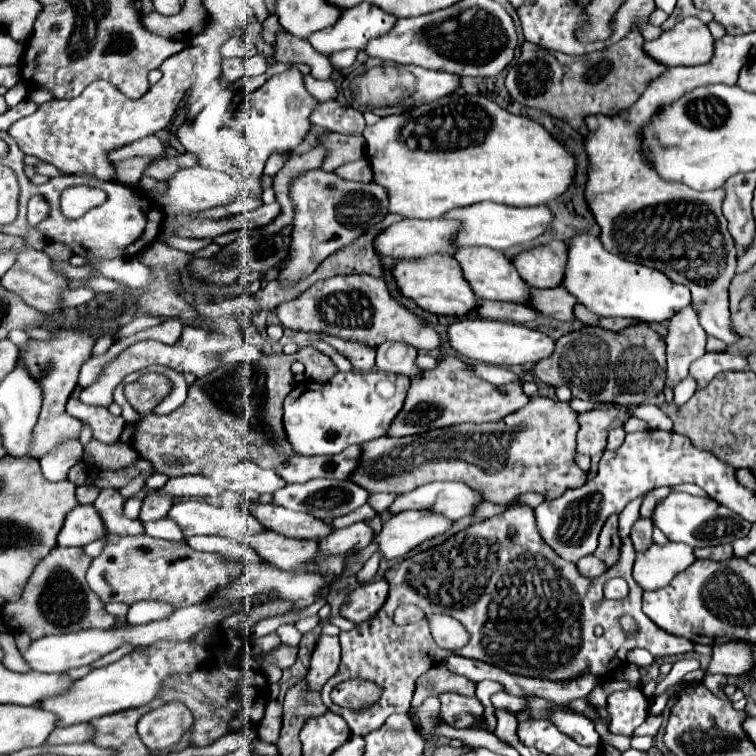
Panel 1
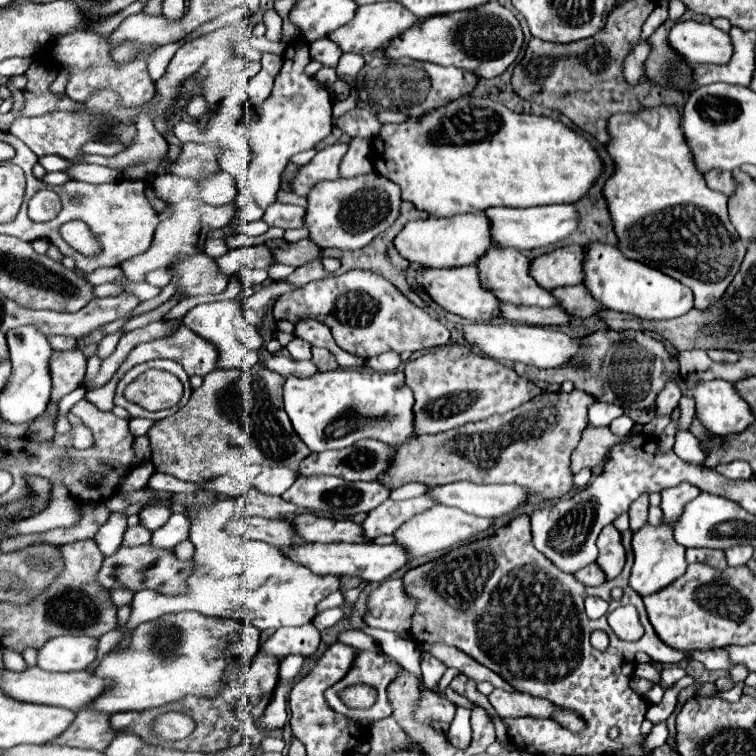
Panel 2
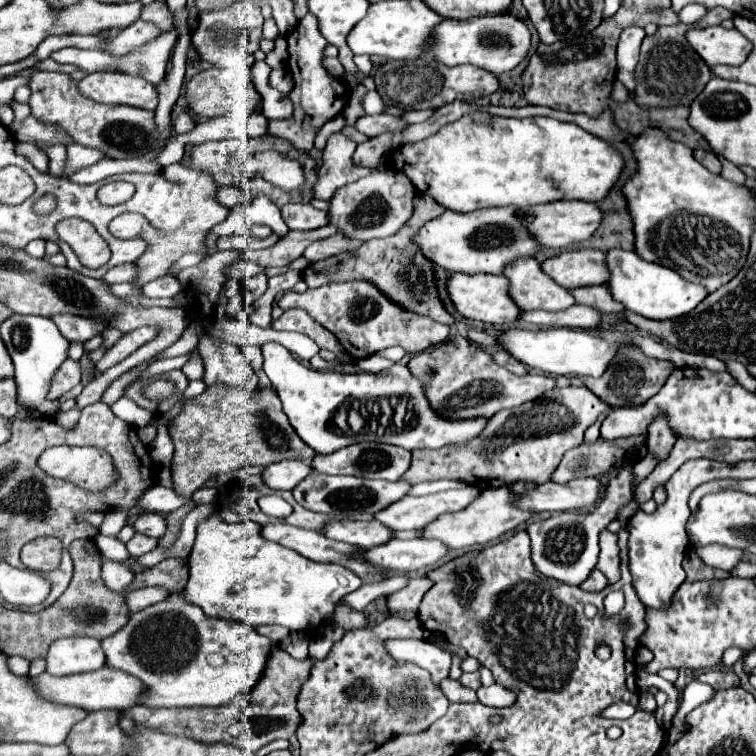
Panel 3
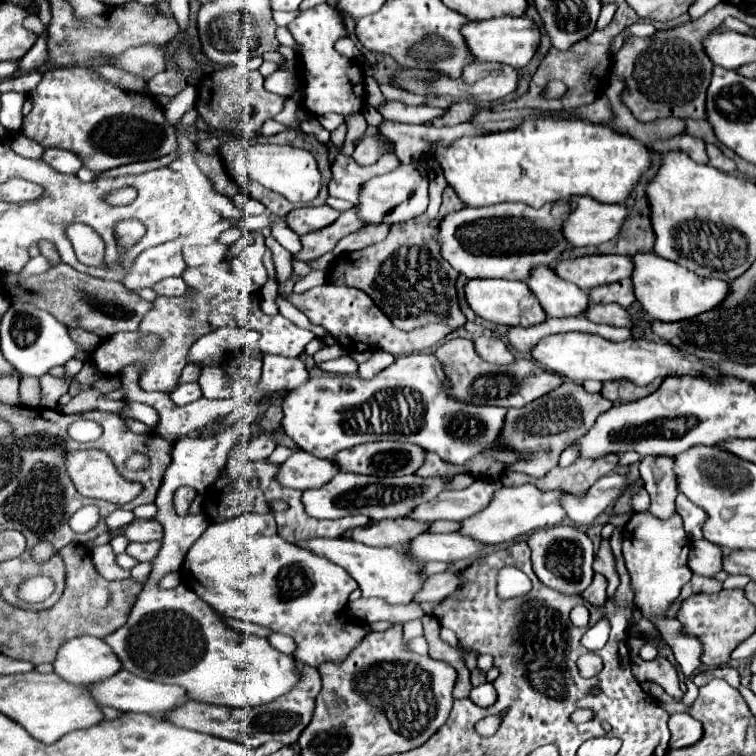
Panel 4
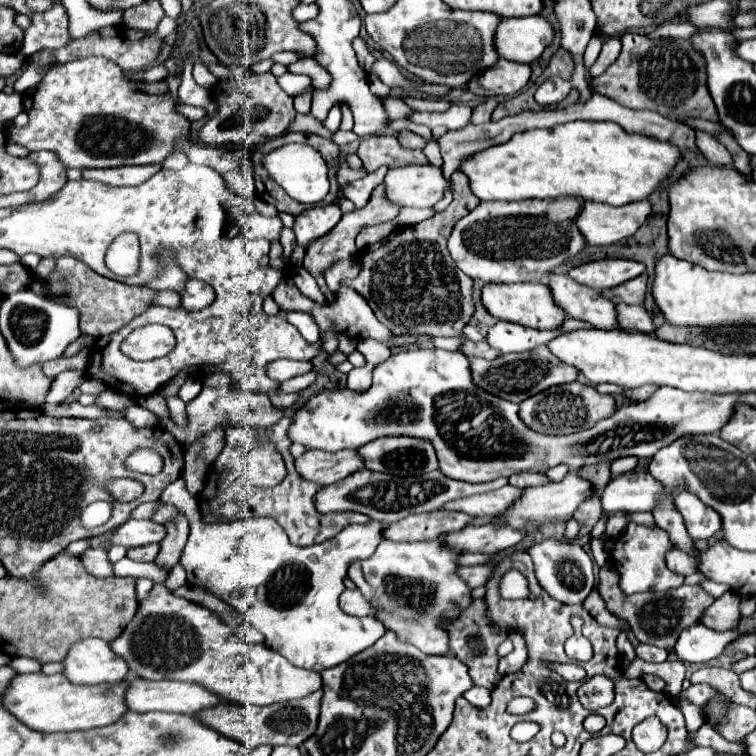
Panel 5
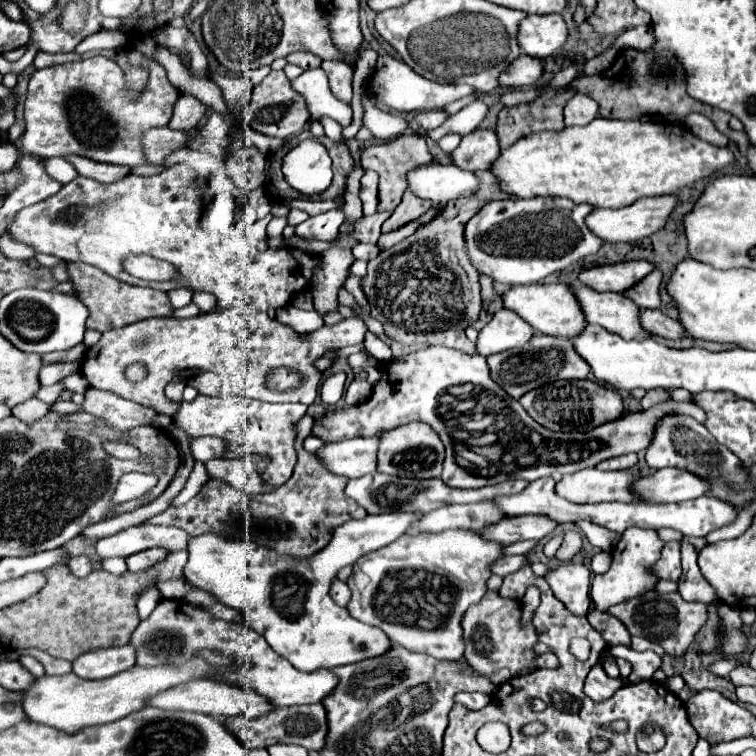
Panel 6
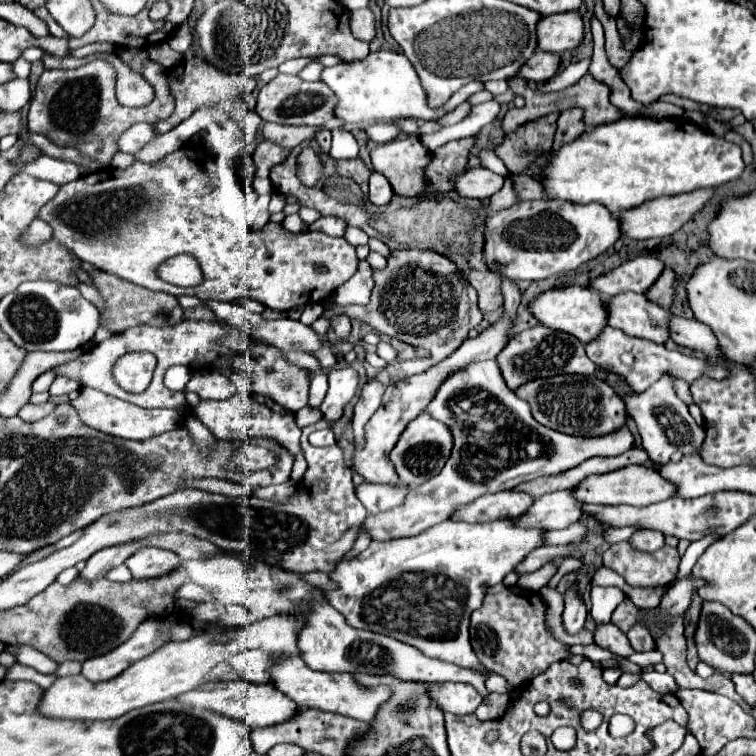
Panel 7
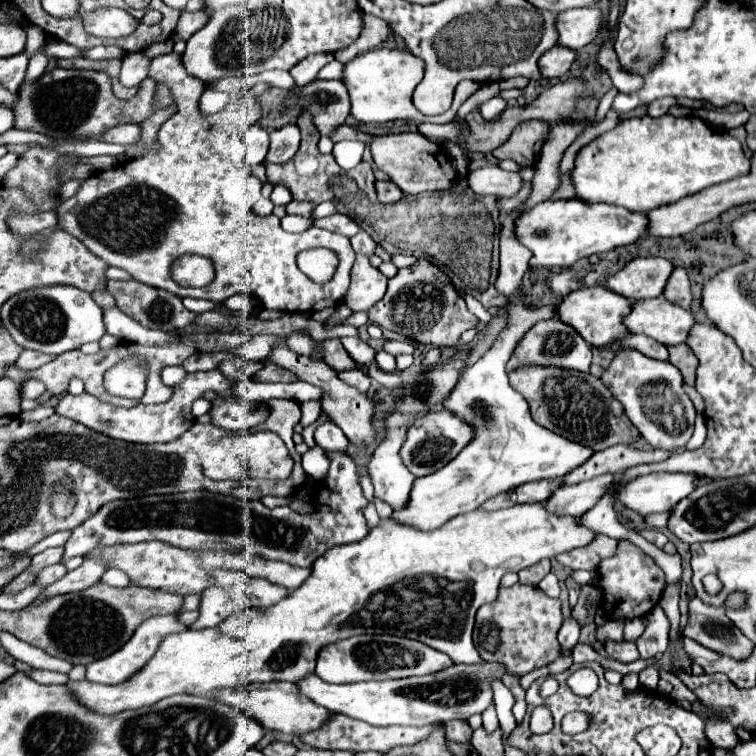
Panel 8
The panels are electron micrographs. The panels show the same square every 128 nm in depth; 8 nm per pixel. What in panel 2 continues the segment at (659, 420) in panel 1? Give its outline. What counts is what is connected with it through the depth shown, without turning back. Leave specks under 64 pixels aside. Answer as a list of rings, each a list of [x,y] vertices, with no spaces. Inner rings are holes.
[[[596,402],[592,404],[592,408],[588,410],[590,414],[590,424],[592,426],[608,426],[614,418],[624,414],[624,408],[616,406],[616,404],[606,404],[606,402]]]

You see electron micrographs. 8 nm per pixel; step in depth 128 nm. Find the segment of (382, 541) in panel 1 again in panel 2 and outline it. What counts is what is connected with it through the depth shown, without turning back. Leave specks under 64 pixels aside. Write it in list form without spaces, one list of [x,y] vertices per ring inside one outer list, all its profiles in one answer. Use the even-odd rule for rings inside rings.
[[[436,506],[424,514],[408,520],[408,524],[404,524],[400,528],[400,532],[396,532],[394,536],[396,536],[398,544],[404,544],[404,548],[412,548],[412,552],[416,552],[416,556],[426,556],[432,552],[446,550],[468,538],[474,538],[474,536],[486,532],[492,524],[494,524],[494,518],[474,516],[474,514],[468,514],[468,512],[464,512],[460,508],[452,508],[452,506]]]

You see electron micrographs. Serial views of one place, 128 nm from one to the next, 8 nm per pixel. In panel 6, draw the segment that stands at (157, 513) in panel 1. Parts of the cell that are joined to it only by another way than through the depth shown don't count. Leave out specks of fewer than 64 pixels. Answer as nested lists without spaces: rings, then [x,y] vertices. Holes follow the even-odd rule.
[[[132,526],[126,530],[120,530],[114,536],[100,538],[96,542],[96,554],[100,560],[106,558],[128,558],[136,552],[148,550],[148,548],[164,548],[168,552],[176,550],[186,550],[190,542],[190,534],[184,532],[182,528],[172,528],[172,526]]]

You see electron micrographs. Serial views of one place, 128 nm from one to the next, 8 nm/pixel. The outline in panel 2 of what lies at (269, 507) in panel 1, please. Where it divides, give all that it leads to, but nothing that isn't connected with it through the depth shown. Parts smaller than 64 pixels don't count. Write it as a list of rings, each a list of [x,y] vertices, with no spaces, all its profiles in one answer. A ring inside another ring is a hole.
[[[300,516],[300,520],[288,522],[306,542],[366,542],[362,526],[354,520]]]

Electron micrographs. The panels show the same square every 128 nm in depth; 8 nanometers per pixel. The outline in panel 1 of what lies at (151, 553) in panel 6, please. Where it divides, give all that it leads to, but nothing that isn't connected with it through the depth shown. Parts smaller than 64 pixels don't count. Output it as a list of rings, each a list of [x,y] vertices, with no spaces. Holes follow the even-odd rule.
[[[114,488],[100,490],[100,496],[96,498],[94,506],[100,512],[106,532],[118,534],[118,536],[136,536],[144,532],[144,526],[140,520],[128,520],[122,512],[122,496]]]

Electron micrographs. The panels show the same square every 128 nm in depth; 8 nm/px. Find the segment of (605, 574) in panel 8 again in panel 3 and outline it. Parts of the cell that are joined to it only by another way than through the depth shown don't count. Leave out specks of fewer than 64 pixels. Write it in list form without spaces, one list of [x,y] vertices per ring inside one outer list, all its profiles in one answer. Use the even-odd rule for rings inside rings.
[[[708,544],[708,546],[694,546],[694,552],[700,556],[700,560],[706,566],[720,568],[720,570],[732,570],[740,560],[742,552],[724,544]]]

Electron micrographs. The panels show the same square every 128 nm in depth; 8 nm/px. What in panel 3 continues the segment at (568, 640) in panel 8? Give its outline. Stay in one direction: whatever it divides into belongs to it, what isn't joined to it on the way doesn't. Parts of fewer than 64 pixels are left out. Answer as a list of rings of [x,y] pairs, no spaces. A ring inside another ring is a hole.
[[[626,464],[618,476],[610,478],[608,490],[604,498],[596,504],[592,512],[564,512],[558,516],[550,516],[540,522],[532,522],[526,526],[526,532],[532,540],[532,564],[534,568],[546,576],[560,580],[562,584],[570,586],[580,586],[590,572],[596,566],[598,560],[598,534],[612,522],[616,520],[618,508],[630,502],[632,498],[632,464]]]

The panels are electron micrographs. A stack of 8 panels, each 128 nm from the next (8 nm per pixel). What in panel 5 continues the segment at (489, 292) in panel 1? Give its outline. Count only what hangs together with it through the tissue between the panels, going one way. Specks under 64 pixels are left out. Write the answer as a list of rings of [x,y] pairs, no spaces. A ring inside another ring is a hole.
[[[550,274],[548,286],[552,288],[556,304],[564,308],[564,312],[570,318],[588,322],[600,330],[620,330],[618,318],[616,318],[616,304],[600,292],[586,288],[564,274]]]

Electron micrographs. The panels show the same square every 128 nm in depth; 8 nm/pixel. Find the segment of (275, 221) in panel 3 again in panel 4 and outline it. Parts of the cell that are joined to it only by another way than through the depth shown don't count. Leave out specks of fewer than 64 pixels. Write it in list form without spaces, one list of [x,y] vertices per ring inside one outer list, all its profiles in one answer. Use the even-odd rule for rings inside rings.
[[[284,222],[272,224],[272,236],[274,236],[286,250],[290,250],[294,256],[302,250],[300,236],[296,236],[296,232],[292,232]]]

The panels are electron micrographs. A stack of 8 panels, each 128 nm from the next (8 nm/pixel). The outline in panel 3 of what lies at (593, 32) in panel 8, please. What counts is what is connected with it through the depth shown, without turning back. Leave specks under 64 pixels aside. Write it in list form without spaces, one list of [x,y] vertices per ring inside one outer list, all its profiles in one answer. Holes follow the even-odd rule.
[[[508,12],[496,16],[476,16],[468,20],[444,20],[440,26],[436,26],[434,44],[428,54],[444,62],[446,66],[474,64],[488,72],[504,74],[526,58],[530,50],[530,38],[532,36],[528,26]]]

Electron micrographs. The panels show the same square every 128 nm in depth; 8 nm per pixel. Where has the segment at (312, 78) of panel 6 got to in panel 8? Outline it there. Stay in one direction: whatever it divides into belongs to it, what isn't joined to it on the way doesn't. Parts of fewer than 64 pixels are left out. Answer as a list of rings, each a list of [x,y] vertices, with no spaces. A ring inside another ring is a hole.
[[[376,48],[372,52],[356,56],[352,62],[344,68],[344,84],[348,88],[350,100],[352,100],[352,116],[364,124],[384,124],[392,120],[416,120],[416,122],[434,122],[434,124],[446,124],[456,116],[456,110],[460,104],[474,94],[480,84],[462,80],[454,90],[454,100],[450,110],[438,116],[426,116],[412,106],[412,92],[420,84],[424,76],[424,62],[416,58],[408,50],[390,50],[390,48]]]

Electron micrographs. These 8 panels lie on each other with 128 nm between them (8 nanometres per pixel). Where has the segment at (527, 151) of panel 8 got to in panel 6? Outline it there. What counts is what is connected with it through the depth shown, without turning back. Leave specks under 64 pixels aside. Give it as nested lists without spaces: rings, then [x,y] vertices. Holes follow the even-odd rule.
[[[560,88],[556,92],[548,90],[530,104],[504,108],[498,114],[498,128],[496,128],[500,148],[508,148],[528,134],[544,130],[562,130],[564,128],[562,110],[570,100],[570,96],[574,96],[574,92],[568,92],[566,88]]]

